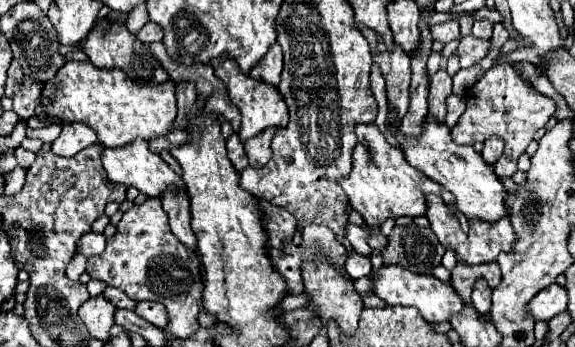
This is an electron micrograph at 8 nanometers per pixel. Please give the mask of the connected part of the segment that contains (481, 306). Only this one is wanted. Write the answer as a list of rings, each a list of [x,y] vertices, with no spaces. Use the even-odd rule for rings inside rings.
[[[485,279],[477,281],[475,287],[473,287],[473,297],[471,297],[475,309],[483,315],[487,315],[491,311],[491,289],[489,285],[485,283]]]

